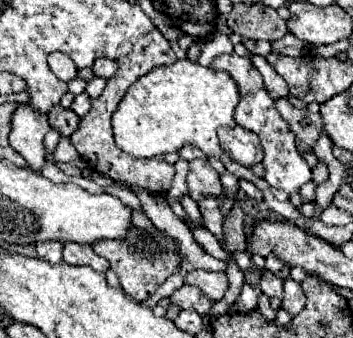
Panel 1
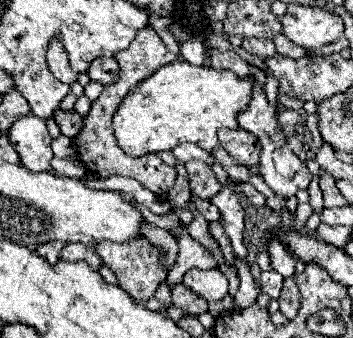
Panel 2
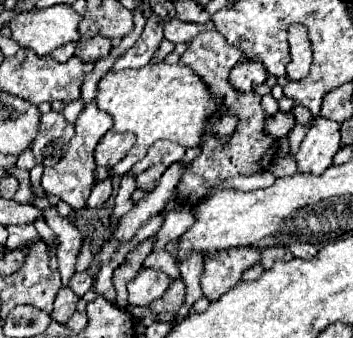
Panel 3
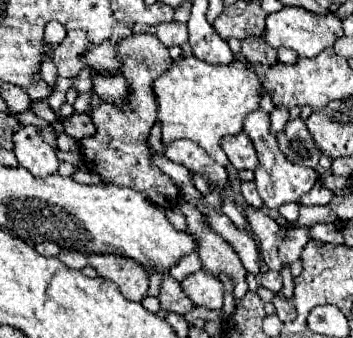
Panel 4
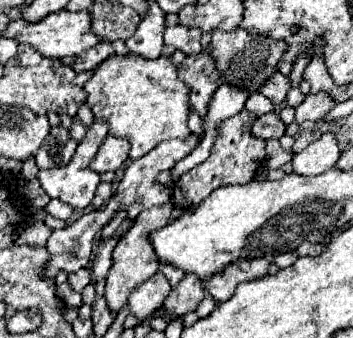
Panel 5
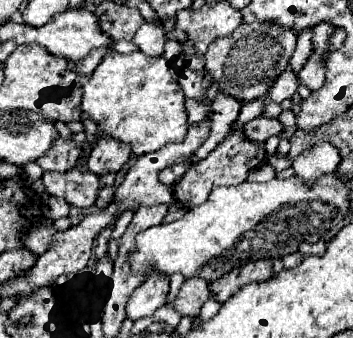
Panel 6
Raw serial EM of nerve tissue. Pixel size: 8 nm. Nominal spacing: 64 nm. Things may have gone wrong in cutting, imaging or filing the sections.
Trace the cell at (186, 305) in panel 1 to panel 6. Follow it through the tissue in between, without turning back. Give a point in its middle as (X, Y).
(195, 292)

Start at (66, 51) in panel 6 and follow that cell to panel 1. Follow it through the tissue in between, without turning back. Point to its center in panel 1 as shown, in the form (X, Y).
(316, 26)

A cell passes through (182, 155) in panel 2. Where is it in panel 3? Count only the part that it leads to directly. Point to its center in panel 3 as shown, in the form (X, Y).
(164, 152)

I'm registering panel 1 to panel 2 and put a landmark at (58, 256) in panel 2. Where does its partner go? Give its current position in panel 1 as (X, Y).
(58, 256)

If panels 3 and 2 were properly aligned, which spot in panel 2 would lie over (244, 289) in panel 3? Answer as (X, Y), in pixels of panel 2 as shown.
(108, 289)

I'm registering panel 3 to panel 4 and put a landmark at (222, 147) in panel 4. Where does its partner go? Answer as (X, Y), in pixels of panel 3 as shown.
(130, 147)

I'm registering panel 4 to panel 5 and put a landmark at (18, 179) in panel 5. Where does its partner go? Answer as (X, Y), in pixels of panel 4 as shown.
(334, 179)

